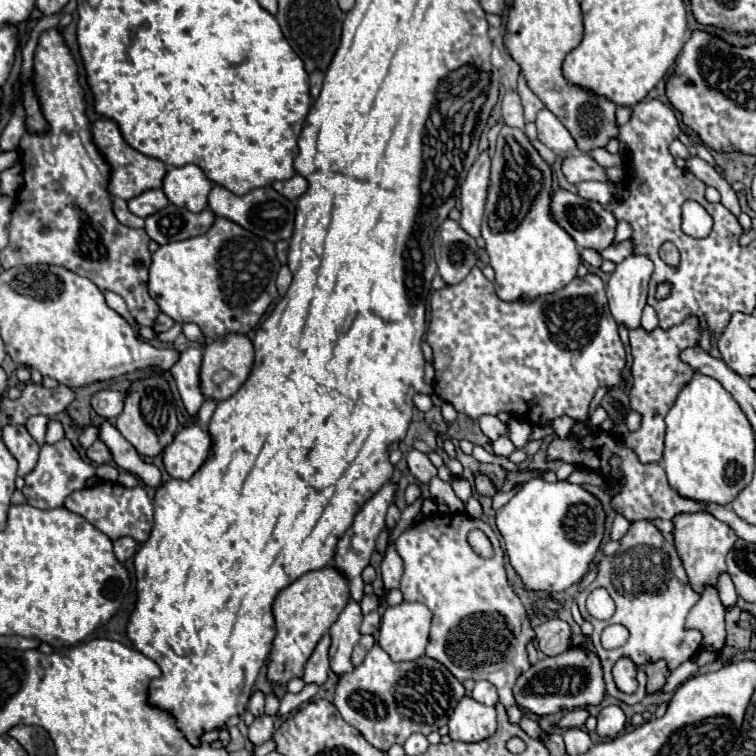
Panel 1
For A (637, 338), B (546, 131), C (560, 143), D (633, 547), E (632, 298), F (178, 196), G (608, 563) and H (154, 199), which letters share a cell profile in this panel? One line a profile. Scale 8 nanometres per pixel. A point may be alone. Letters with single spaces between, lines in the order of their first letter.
A
B C
D G
E
F
H

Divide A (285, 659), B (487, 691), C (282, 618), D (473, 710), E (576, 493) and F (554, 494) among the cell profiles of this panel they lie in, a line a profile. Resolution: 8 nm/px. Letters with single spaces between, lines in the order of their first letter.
A C
B
D
E F

